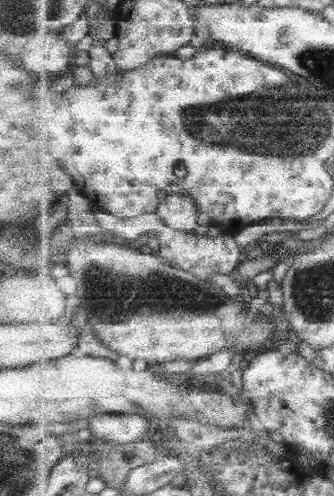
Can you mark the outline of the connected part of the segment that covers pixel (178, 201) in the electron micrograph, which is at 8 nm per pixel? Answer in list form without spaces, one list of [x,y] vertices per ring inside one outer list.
[[[181,193],[167,196],[160,201],[157,213],[172,228],[193,232],[198,224],[198,204],[190,196]]]

